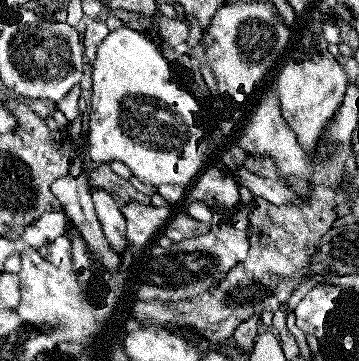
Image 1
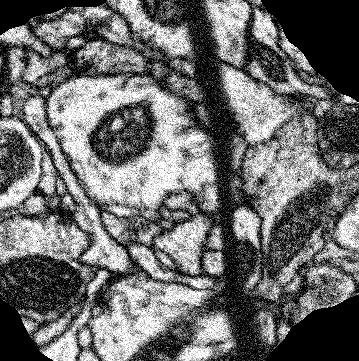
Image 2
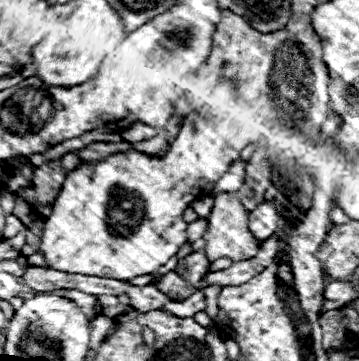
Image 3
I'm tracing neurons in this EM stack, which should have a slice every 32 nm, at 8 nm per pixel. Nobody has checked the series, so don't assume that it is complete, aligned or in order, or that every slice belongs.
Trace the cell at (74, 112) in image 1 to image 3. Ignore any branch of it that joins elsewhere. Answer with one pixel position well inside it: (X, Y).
(88, 302)

